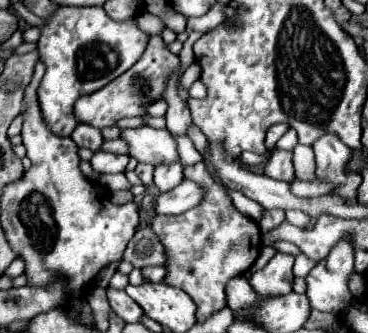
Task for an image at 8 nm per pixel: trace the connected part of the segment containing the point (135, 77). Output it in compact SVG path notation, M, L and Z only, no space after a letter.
M152 36L146 52L130 70L126 70L122 76L118 76L116 80L112 80L110 84L106 84L98 92L76 100L76 104L74 104L76 120L102 130L106 126L116 126L118 120L122 120L122 118L144 116L148 112L148 106L162 98L168 78L172 76L172 72L178 70L178 64L180 64L178 56L168 50L168 46L162 42L162 38Z

